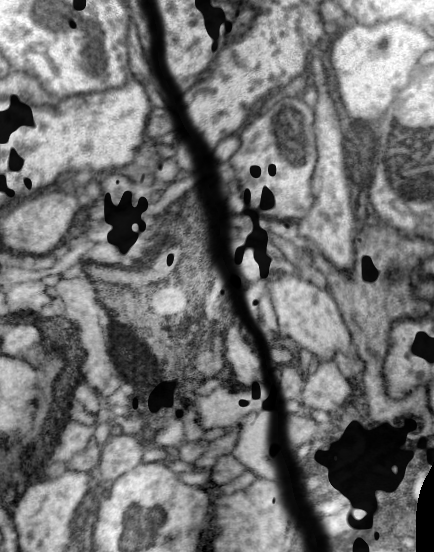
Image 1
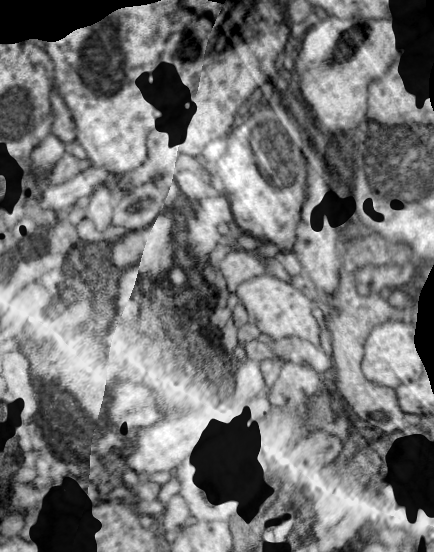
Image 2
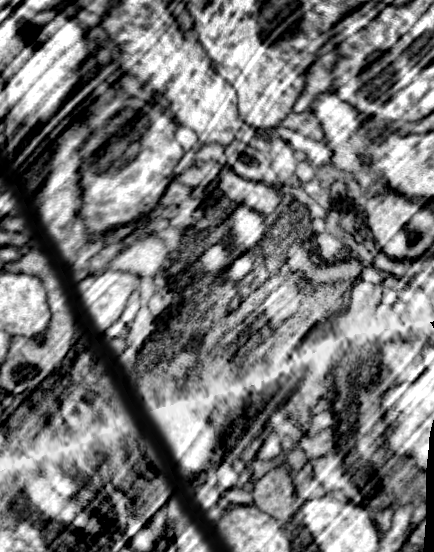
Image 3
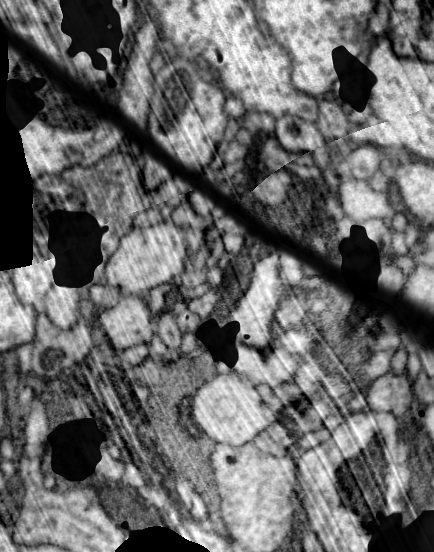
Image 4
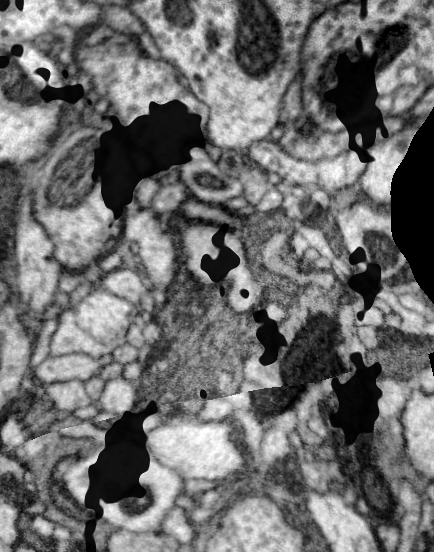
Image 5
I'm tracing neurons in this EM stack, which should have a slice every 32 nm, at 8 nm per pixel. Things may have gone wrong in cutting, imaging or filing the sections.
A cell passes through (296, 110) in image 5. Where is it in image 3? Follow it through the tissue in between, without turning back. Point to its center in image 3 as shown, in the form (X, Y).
(320, 76)

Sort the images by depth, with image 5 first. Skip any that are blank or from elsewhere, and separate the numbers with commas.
5, 2, 3, 1, 4

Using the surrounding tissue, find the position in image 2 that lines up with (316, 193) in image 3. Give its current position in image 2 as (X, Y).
(63, 239)

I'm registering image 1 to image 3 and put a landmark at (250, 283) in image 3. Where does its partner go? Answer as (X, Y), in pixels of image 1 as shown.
(209, 281)

